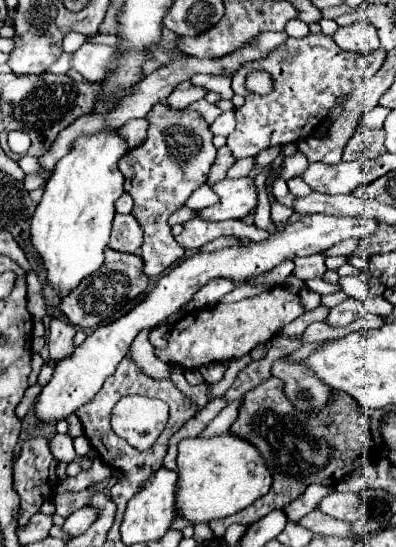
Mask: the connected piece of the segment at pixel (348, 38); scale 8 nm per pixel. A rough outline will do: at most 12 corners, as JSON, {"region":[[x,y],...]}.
{"region":[[367,20],[343,26],[333,40],[341,50],[369,54],[379,36]]}

